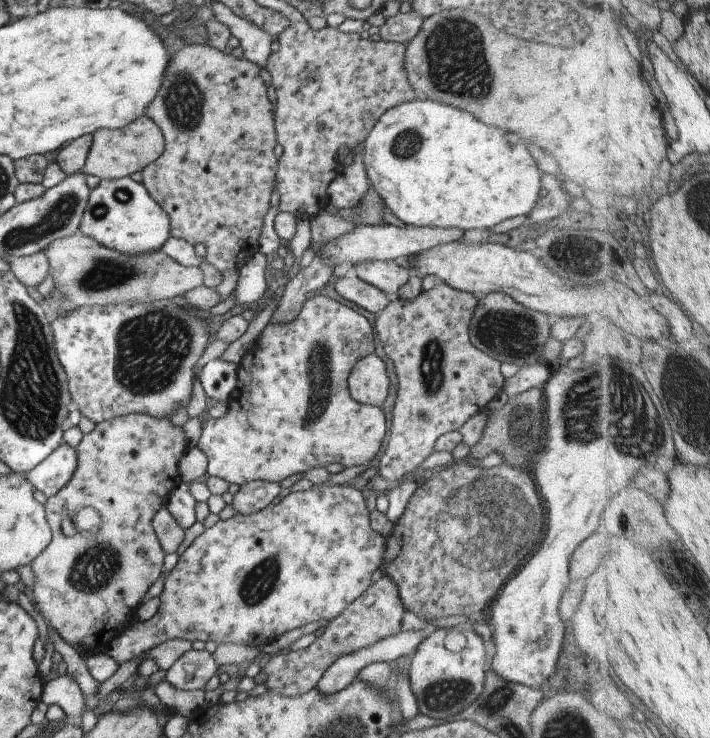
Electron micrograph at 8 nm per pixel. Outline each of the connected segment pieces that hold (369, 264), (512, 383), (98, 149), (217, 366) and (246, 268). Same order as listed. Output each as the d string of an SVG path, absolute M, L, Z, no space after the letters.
M365 261L354 267L357 277L377 288L387 298L394 298L395 292L411 275L398 261Z
M543 362L518 367L513 376L504 379L502 392L512 397L525 391L542 388L549 377L549 370Z
M143 114L132 123L118 129L97 129L91 134L92 141L79 173L84 176L92 174L100 179L116 179L129 177L133 172L140 170L154 162L163 150L163 137L157 125Z
M211 359L199 370L196 377L211 400L228 400L236 385L236 366L220 359Z
M258 251L239 266L239 274L233 291L233 305L243 306L255 302L266 290L264 277L267 257Z

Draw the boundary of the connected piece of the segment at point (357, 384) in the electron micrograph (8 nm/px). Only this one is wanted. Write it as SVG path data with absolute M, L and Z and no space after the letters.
M373 353L352 366L347 380L349 394L359 404L379 407L387 398L388 379L384 363Z

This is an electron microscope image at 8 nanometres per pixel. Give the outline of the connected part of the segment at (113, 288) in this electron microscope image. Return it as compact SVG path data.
M79 231L64 239L53 241L41 251L48 260L49 274L53 287L57 287L75 307L101 306L115 303L148 303L176 300L185 291L202 286L202 274L197 267L184 267L171 260L161 249L142 255L129 256L97 244L92 238L83 236Z

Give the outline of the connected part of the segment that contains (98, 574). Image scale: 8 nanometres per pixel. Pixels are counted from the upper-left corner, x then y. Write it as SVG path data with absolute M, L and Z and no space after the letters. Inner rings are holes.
M129 413L128 415L98 422L91 432L82 434L80 442L74 448L77 464L67 484L44 502L44 515L48 529L51 531L51 540L29 564L23 564L21 568L18 566L15 570L18 572L19 580L23 585L31 587L37 613L41 615L46 626L49 626L51 630L55 630L57 636L76 651L82 649L88 655L103 655L110 644L110 640L130 625L129 620L139 604L141 604L141 599L145 596L145 592L159 578L164 553L151 528L150 520L159 507L165 506L169 492L179 484L178 460L188 449L181 427L174 426L167 415L154 417L147 413ZM86 523L97 527L97 530L95 532L93 530L91 532L83 532L77 529L79 525L85 525Z

